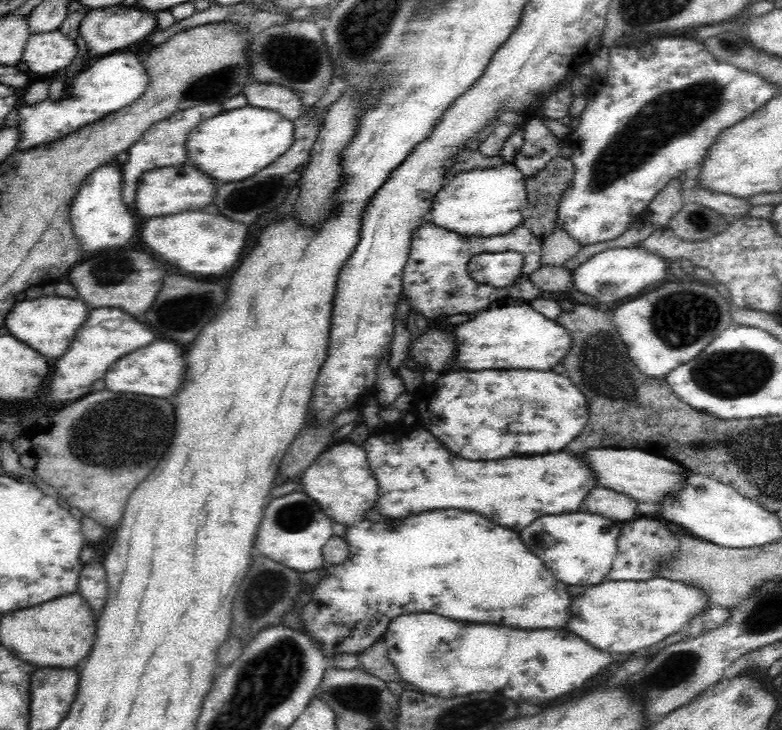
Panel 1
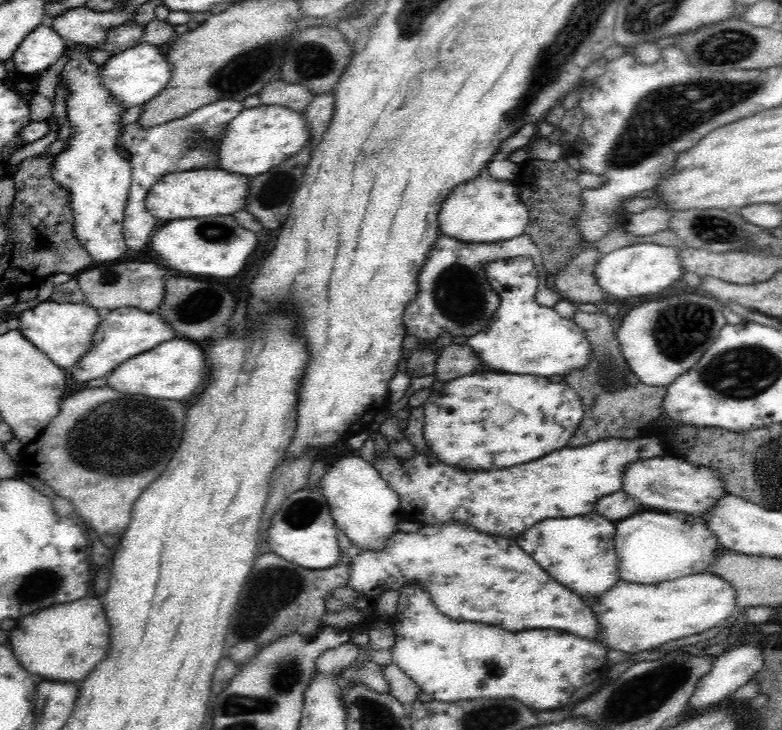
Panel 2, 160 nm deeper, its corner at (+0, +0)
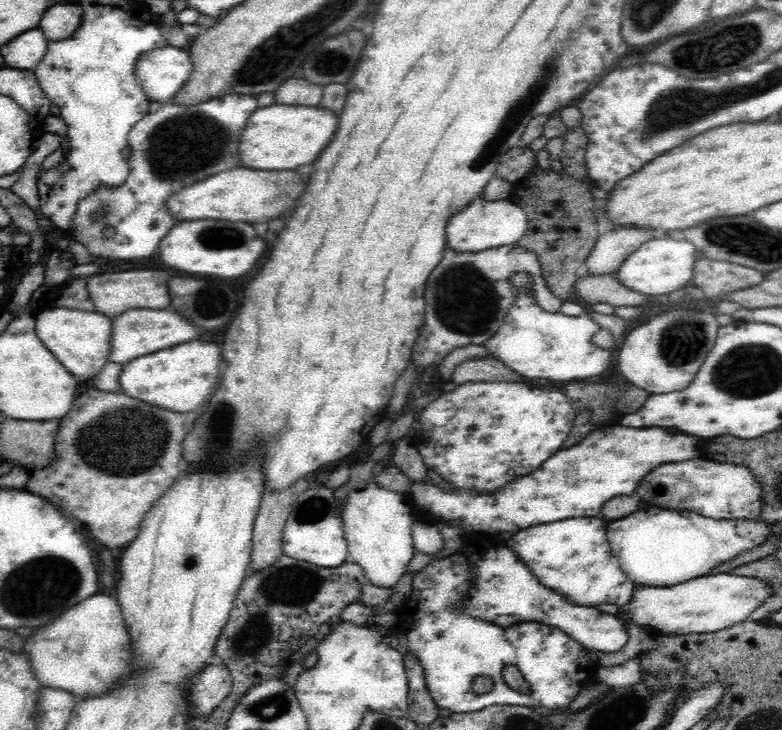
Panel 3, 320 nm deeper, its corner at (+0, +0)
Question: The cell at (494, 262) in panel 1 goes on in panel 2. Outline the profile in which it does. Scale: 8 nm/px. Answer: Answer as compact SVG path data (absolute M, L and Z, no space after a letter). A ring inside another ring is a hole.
M528 257L509 258L491 262L485 266L485 273L492 288L499 293L501 303L484 333L468 337L468 346L480 356L483 364L492 370L502 370L510 374L534 374L534 376L554 376L568 374L572 370L584 368L591 358L591 342L585 330L570 318L560 316L553 308L540 306L535 296L539 280L534 261Z

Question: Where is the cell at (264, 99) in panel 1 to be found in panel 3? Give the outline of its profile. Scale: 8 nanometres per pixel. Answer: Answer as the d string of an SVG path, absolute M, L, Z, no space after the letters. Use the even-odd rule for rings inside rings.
M301 75L286 80L275 90L275 102L284 105L319 106L325 85L314 84Z

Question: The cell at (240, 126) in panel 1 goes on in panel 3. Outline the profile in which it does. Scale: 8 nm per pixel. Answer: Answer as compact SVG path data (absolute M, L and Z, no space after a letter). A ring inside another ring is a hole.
M274 104L260 107L244 128L240 144L242 166L256 170L294 170L302 164L312 164L333 140L340 115L320 106Z

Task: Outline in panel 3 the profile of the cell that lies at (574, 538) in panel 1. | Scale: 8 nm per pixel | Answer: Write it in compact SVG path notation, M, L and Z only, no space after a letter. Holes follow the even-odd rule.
M571 518L548 526L532 526L506 541L506 546L518 554L520 562L536 576L539 584L576 606L616 604L621 607L631 603L639 587L622 572L608 544L606 524L598 518Z

